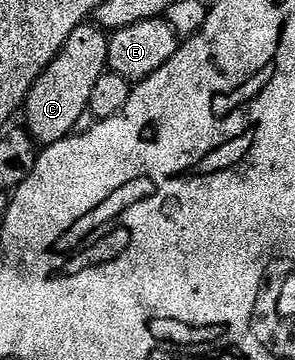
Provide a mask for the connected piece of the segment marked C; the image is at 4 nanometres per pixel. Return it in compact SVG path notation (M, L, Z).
M95 24L74 28L74 32L70 32L70 40L66 40L60 50L60 55L32 86L26 103L26 129L41 147L52 146L69 137L79 127L76 125L86 118L90 92L108 70L108 39L109 35Z

